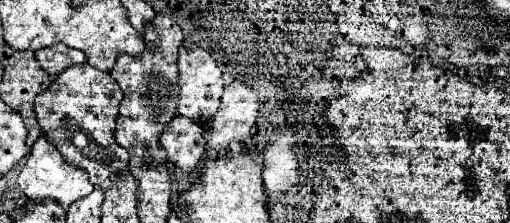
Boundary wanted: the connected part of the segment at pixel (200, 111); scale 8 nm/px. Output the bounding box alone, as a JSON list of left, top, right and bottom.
[178,42,224,124]

